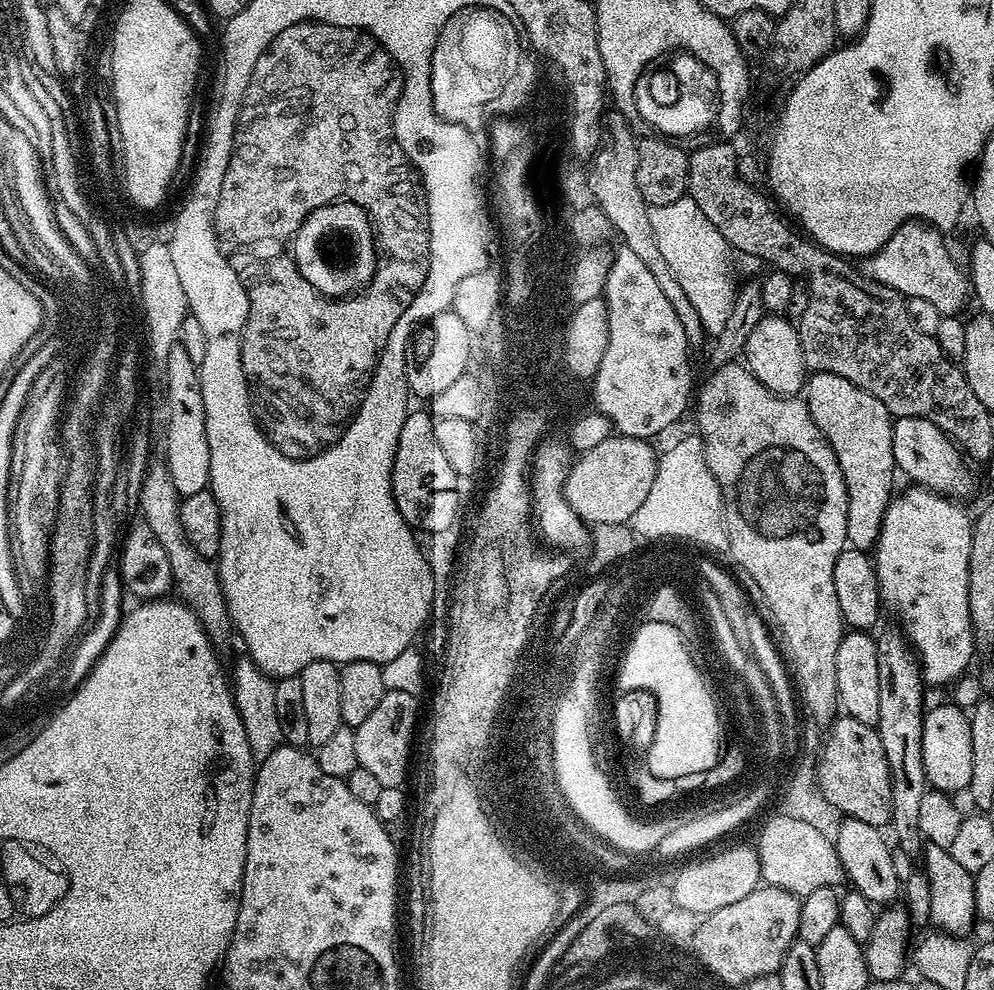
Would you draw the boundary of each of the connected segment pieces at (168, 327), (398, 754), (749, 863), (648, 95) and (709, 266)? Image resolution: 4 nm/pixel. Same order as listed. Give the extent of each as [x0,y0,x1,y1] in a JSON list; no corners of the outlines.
[[138,240,188,364],[354,690,416,788],[671,846,761,916],[635,52,720,138],[650,194,734,337]]

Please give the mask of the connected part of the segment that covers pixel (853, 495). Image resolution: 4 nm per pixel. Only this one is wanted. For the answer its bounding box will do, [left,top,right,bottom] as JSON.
[802,373,898,552]

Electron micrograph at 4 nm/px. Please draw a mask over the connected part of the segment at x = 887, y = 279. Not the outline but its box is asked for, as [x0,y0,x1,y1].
[860,220,971,315]

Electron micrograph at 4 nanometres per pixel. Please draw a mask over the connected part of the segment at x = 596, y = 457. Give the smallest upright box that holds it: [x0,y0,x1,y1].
[564,434,658,526]

